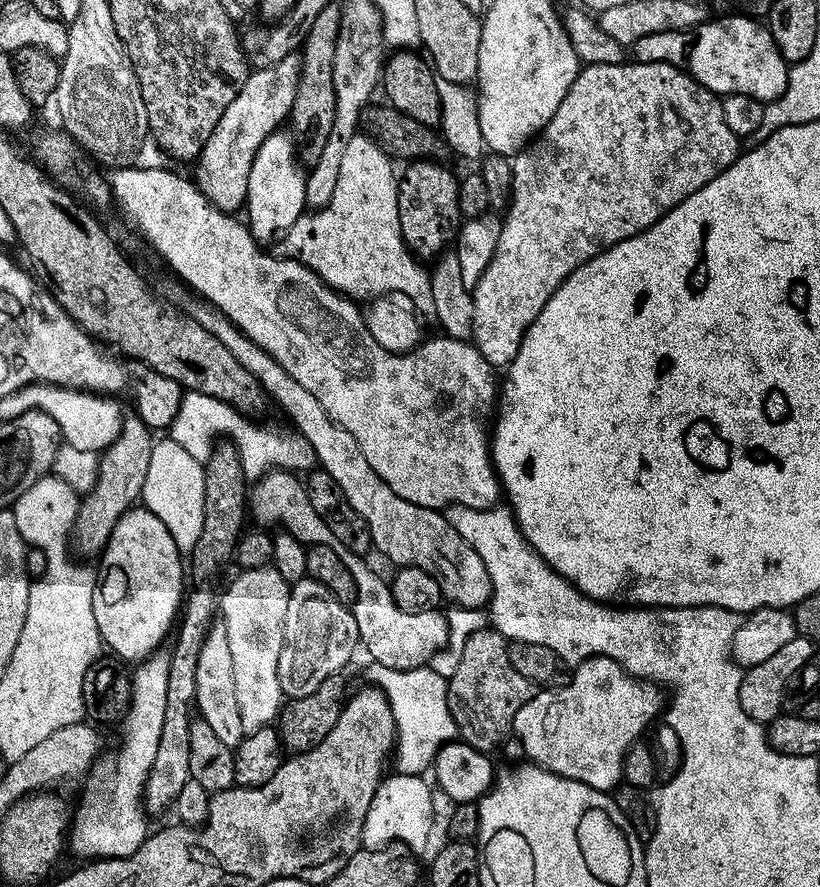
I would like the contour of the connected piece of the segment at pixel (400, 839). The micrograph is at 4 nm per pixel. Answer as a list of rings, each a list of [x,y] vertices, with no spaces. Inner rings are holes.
[[[410,774],[385,775],[380,781],[378,790],[370,802],[370,810],[366,810],[366,822],[362,826],[362,844],[365,848],[385,848],[388,844],[405,844],[408,848],[419,850],[428,844],[432,836],[432,790],[433,785],[424,781],[423,775],[411,776]]]

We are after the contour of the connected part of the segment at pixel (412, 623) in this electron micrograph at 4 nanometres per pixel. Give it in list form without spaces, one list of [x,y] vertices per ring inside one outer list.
[[[271,470],[264,473],[260,479],[256,480],[250,488],[250,516],[257,520],[257,525],[268,526],[264,524],[281,524],[278,525],[283,531],[292,535],[294,539],[299,540],[304,546],[314,544],[325,544],[346,562],[346,570],[350,570],[350,578],[354,578],[354,590],[356,597],[350,605],[354,614],[354,622],[358,622],[358,634],[360,635],[360,644],[373,657],[375,663],[393,668],[394,670],[410,670],[411,668],[425,667],[431,661],[432,655],[448,645],[448,617],[440,610],[426,610],[422,614],[406,614],[396,608],[396,603],[392,597],[392,590],[387,579],[384,580],[378,573],[372,572],[370,565],[364,561],[363,555],[346,550],[334,534],[330,534],[330,529],[326,527],[326,522],[318,518],[314,506],[310,506],[308,489],[305,481],[301,479],[295,471]]]

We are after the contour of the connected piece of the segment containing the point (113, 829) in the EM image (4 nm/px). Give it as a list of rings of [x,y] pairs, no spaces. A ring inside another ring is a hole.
[[[157,650],[152,655],[135,665],[132,677],[132,705],[124,715],[122,727],[124,737],[120,740],[120,749],[109,764],[100,768],[100,780],[84,788],[84,797],[80,805],[75,805],[74,819],[70,824],[70,848],[76,856],[84,858],[122,858],[134,854],[138,846],[150,835],[149,817],[142,807],[144,782],[158,754],[162,738],[162,726],[166,718],[168,689],[173,675],[173,657],[164,650]]]

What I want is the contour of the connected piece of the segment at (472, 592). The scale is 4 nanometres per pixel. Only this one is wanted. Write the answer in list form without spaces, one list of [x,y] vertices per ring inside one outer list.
[[[196,303],[200,304],[196,304],[190,309],[192,319],[197,320],[210,334],[214,334],[214,338],[218,338],[218,342],[222,342],[222,346],[226,346],[226,350],[230,350],[230,354],[234,354],[234,358],[238,362],[242,362],[242,366],[246,366],[246,370],[250,370],[250,374],[254,374],[261,389],[268,393],[271,403],[277,404],[288,415],[289,422],[293,424],[292,428],[314,448],[317,465],[326,474],[330,474],[330,478],[334,478],[334,482],[342,490],[352,511],[358,513],[366,522],[366,526],[370,530],[372,548],[380,551],[386,559],[393,560],[393,565],[426,570],[426,574],[430,574],[430,578],[434,578],[434,582],[438,582],[440,595],[449,605],[462,608],[484,608],[492,599],[492,583],[490,576],[486,574],[486,566],[482,562],[482,558],[478,558],[475,550],[463,540],[462,535],[458,534],[453,526],[450,526],[446,518],[435,508],[423,508],[414,502],[406,502],[406,498],[398,498],[398,494],[394,494],[394,490],[390,490],[390,486],[386,486],[384,479],[372,469],[370,462],[366,462],[366,454],[362,454],[358,442],[354,442],[354,434],[342,430],[342,426],[338,426],[338,422],[334,422],[330,418],[330,414],[326,414],[326,410],[322,410],[318,398],[314,398],[314,394],[310,394],[310,390],[298,386],[298,382],[294,382],[294,378],[290,378],[290,374],[286,374],[286,370],[282,370],[282,366],[278,366],[278,362],[270,353],[263,352],[253,340],[249,340],[240,329],[234,327],[222,313],[207,303]]]

